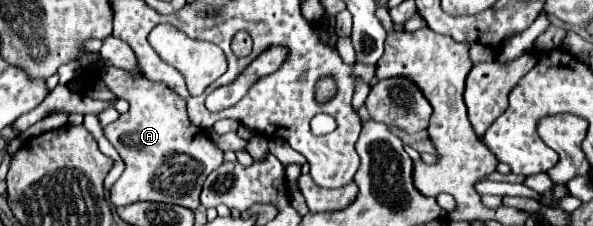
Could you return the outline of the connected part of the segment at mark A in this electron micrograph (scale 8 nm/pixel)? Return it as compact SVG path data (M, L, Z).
M106 65L100 79L108 89L130 101L130 111L104 127L106 139L120 153L126 169L110 189L110 201L116 207L136 201L158 201L196 209L206 177L224 163L224 151L210 141L210 135L196 127L186 113L186 101L164 83L148 81L142 75L130 75Z

